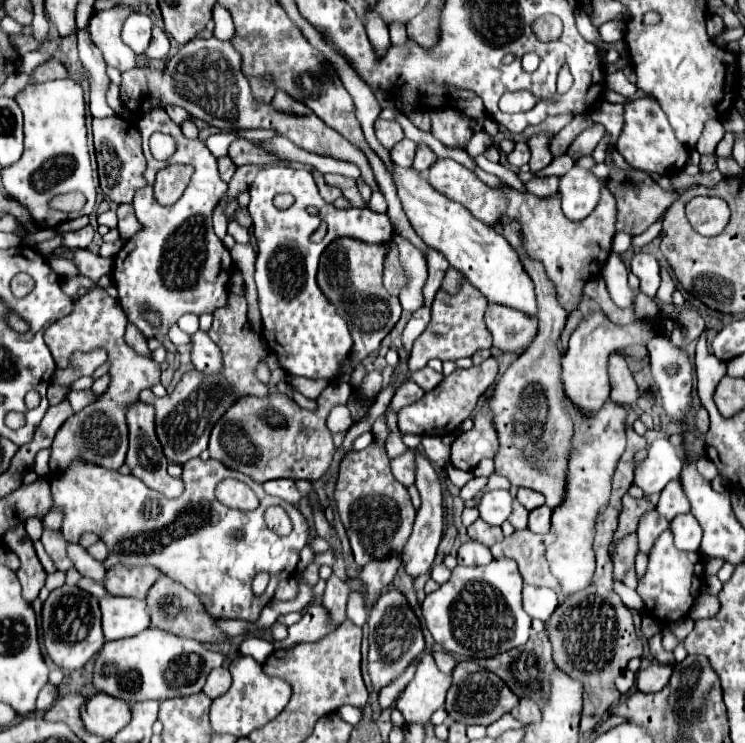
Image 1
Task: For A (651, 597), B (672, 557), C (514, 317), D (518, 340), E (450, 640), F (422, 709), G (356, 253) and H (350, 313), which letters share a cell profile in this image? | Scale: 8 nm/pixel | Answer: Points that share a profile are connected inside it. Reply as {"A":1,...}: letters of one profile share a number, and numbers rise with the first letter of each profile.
{"A":1,"B":1,"C":2,"D":2,"E":3,"F":4,"G":5,"H":5}

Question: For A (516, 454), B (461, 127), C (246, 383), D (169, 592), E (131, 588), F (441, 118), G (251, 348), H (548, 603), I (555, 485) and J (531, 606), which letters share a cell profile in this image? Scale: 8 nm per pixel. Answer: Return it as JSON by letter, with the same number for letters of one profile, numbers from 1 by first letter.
{"A":1,"B":2,"C":3,"D":4,"E":5,"F":2,"G":3,"H":6,"I":1,"J":6}

